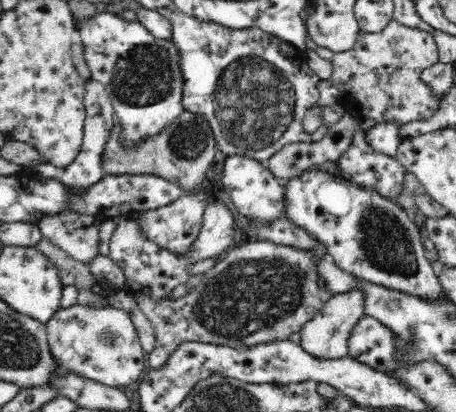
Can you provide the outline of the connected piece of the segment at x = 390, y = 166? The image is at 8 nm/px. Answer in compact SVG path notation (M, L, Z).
M355 128L351 144L338 159L338 166L353 184L374 190L387 198L395 199L403 190L404 166L396 158L376 152L360 128Z

